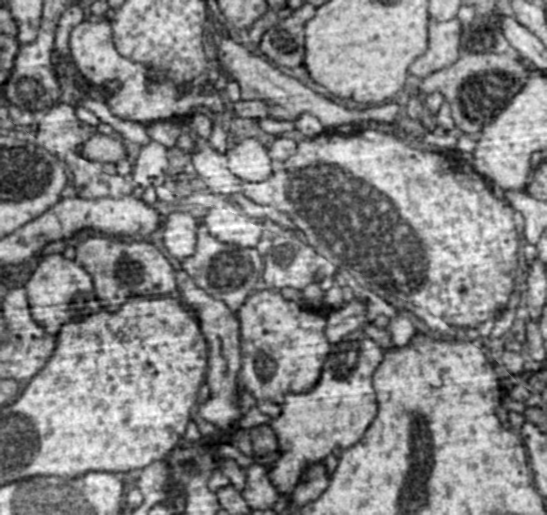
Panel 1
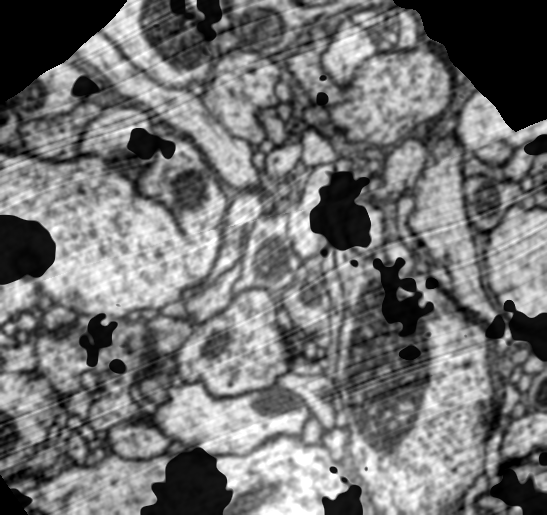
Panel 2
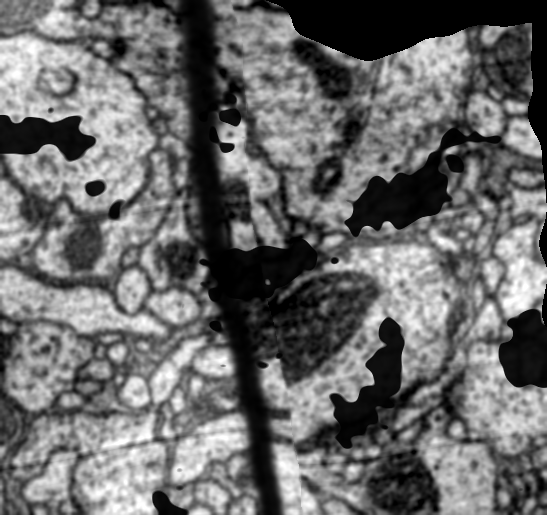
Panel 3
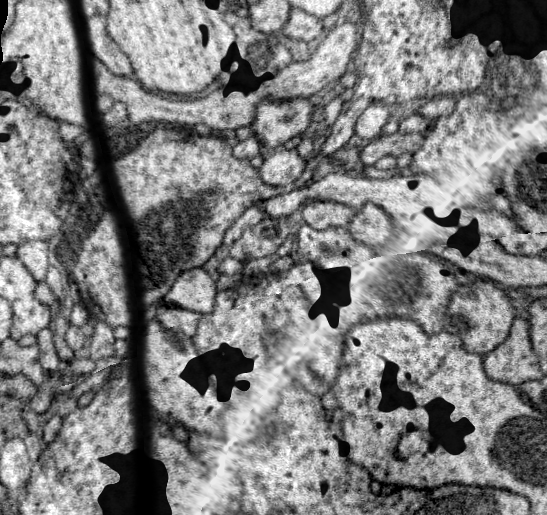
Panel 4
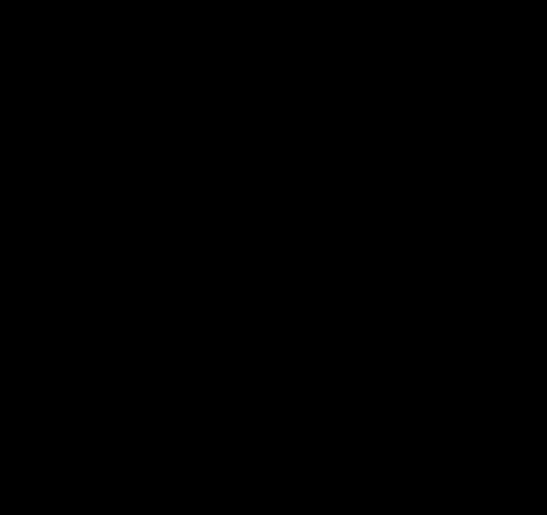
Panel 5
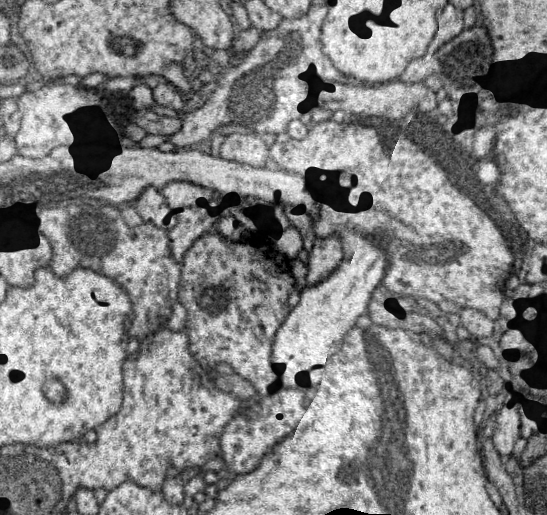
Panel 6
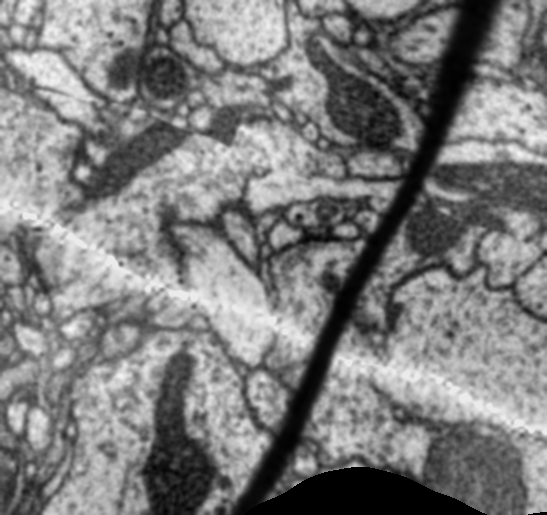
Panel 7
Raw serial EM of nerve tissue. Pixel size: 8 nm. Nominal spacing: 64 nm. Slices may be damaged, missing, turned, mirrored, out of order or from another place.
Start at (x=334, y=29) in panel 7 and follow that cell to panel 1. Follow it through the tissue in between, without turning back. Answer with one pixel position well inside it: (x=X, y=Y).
(x=243, y=10)

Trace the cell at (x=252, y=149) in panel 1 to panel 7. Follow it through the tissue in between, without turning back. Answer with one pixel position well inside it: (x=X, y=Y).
(x=382, y=164)

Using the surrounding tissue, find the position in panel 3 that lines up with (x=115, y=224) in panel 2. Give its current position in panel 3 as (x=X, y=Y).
(x=79, y=169)

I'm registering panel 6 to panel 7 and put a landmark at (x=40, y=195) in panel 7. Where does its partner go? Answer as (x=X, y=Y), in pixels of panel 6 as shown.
(x=524, y=194)

